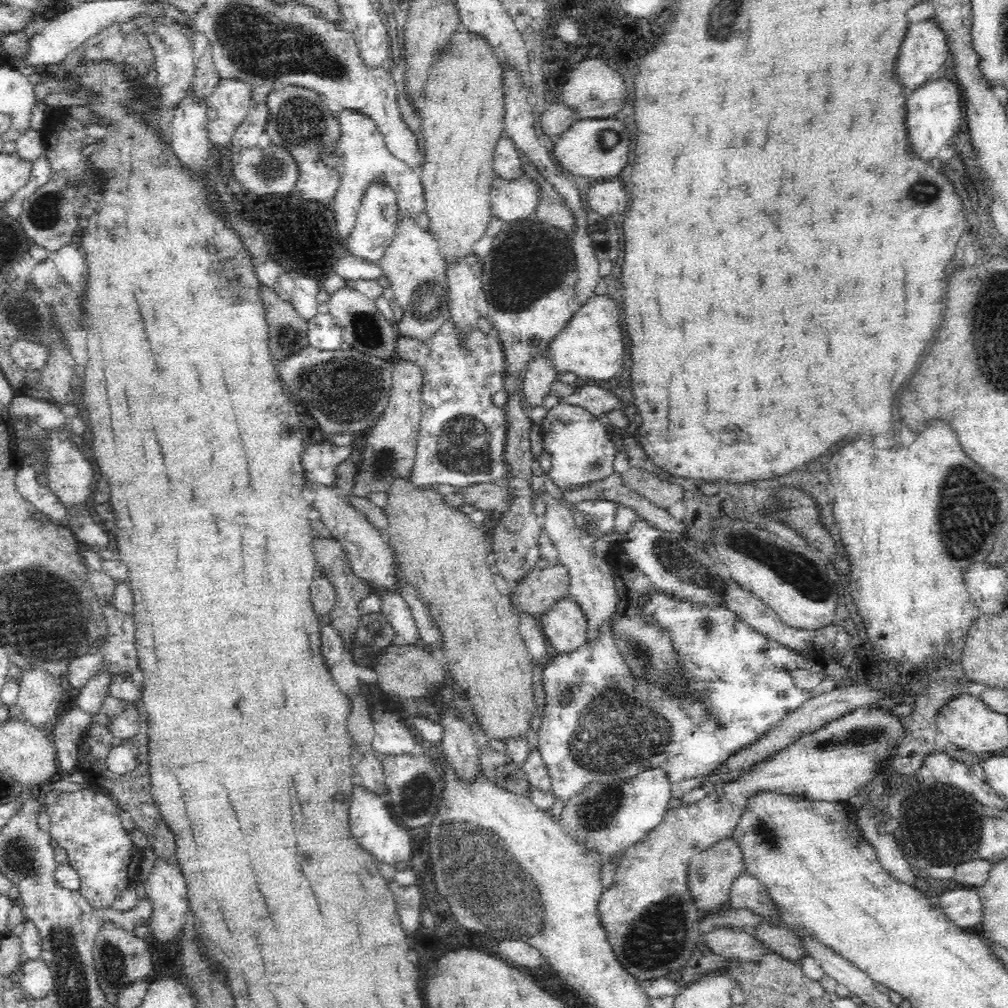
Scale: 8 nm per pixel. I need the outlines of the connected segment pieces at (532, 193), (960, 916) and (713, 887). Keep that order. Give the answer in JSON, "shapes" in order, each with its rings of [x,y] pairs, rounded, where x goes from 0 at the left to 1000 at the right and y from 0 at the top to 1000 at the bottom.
{"shapes":[[[[522,175],[510,182],[492,176],[484,193],[486,215],[508,220],[532,210],[535,188]]],[[[937,879],[938,885],[931,887],[927,893],[931,903],[935,903],[946,919],[960,922],[969,919],[975,911],[975,897],[971,886],[952,883],[952,879]]],[[[730,830],[714,832],[707,835],[700,843],[688,847],[683,854],[683,863],[683,878],[689,893],[692,894],[692,901],[696,907],[712,904],[720,894],[723,894],[726,877],[732,873],[736,865],[741,865],[738,842]]]]}

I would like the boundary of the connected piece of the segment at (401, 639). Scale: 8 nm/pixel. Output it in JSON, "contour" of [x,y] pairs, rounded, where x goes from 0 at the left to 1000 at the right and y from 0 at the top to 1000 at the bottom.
{"contour":[[[375,588],[379,590],[379,596],[381,596],[379,607],[393,629],[390,640],[399,642],[417,639],[417,629],[412,610],[399,590]]]}

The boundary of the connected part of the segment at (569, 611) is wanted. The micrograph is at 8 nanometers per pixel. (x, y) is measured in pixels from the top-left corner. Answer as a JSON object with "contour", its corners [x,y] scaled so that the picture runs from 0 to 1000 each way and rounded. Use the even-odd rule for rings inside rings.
{"contour":[[[569,591],[553,595],[534,616],[553,647],[567,647],[584,635],[586,617]]]}

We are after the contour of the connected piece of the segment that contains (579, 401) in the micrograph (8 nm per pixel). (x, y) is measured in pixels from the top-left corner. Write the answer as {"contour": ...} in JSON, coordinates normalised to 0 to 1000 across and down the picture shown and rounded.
{"contour":[[[573,379],[569,389],[562,393],[558,399],[577,403],[598,416],[607,407],[617,405],[617,397],[609,387],[593,383],[593,381],[579,381],[579,379]]]}

